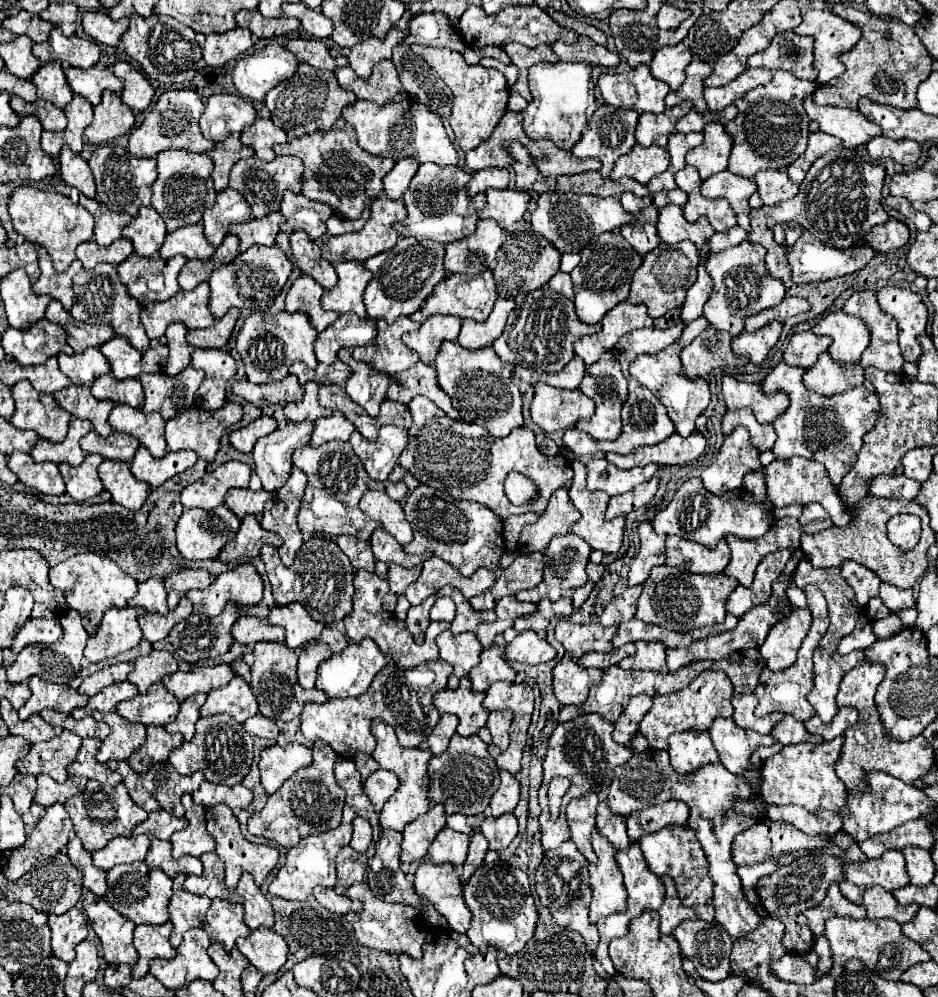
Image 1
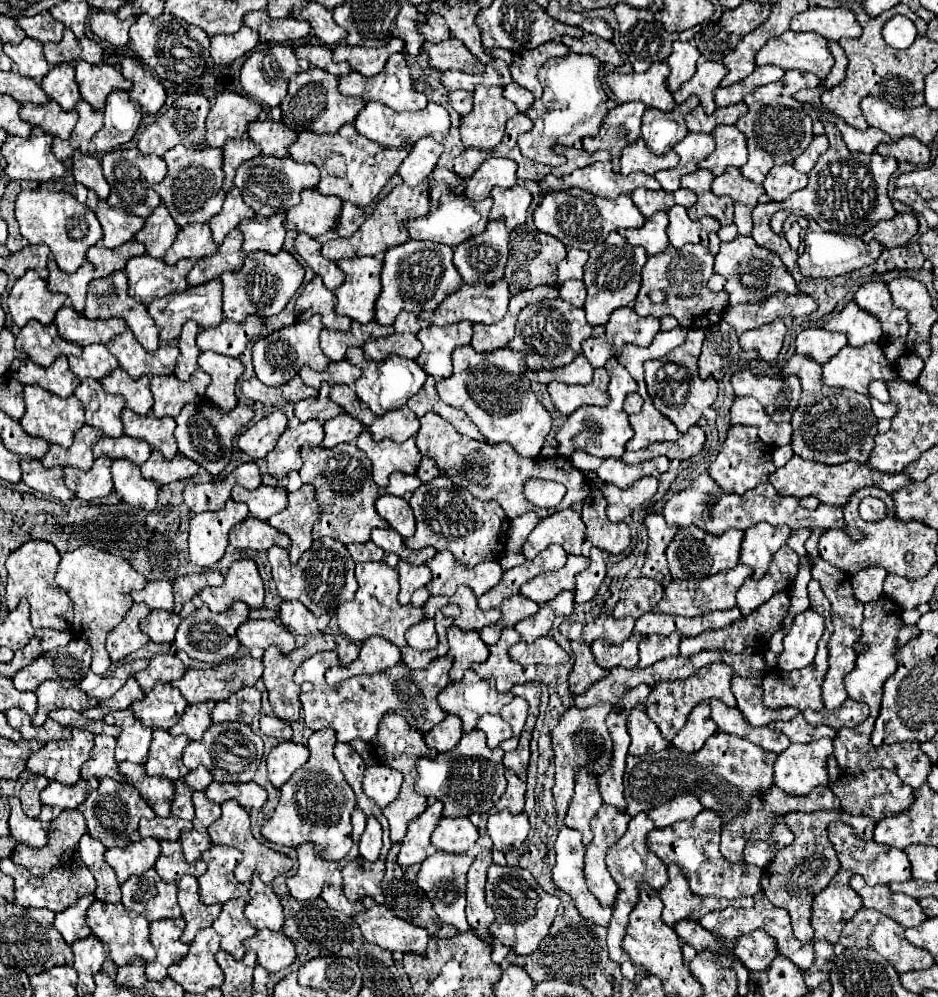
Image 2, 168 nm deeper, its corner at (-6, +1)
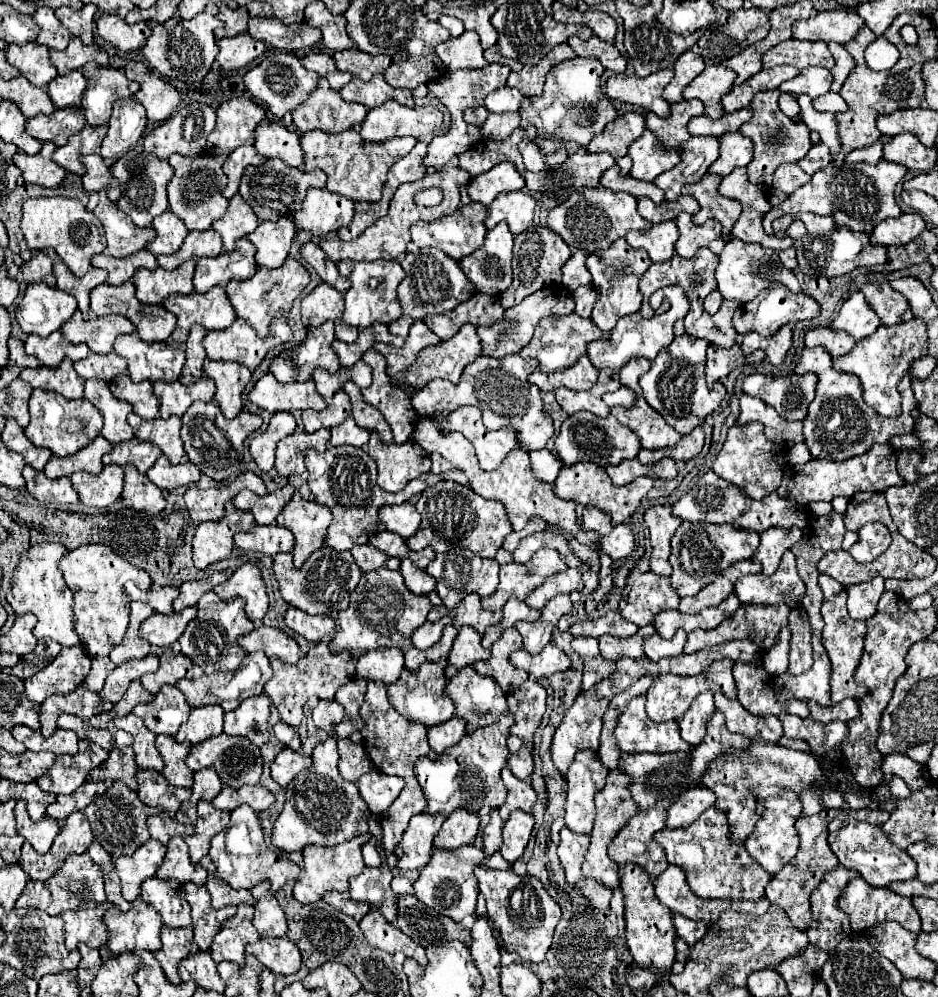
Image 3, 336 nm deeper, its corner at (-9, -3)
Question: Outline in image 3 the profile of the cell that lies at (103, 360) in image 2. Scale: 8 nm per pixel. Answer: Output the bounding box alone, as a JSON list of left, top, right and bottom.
[74,351,126,381]

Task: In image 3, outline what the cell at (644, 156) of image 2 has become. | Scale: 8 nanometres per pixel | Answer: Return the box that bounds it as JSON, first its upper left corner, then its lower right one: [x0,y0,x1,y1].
[628,129,680,181]

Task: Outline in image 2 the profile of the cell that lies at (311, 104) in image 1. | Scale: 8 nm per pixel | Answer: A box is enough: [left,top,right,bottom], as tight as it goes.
[281,67,365,133]

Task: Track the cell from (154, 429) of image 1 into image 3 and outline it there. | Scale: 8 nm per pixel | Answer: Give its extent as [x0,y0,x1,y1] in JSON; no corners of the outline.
[128,413,184,463]

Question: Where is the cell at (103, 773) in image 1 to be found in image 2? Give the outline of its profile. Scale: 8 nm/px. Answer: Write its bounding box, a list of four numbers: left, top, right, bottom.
[83,735,125,782]

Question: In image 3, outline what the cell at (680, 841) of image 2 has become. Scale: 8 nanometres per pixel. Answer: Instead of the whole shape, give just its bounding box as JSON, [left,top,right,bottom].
[654,807,772,901]

